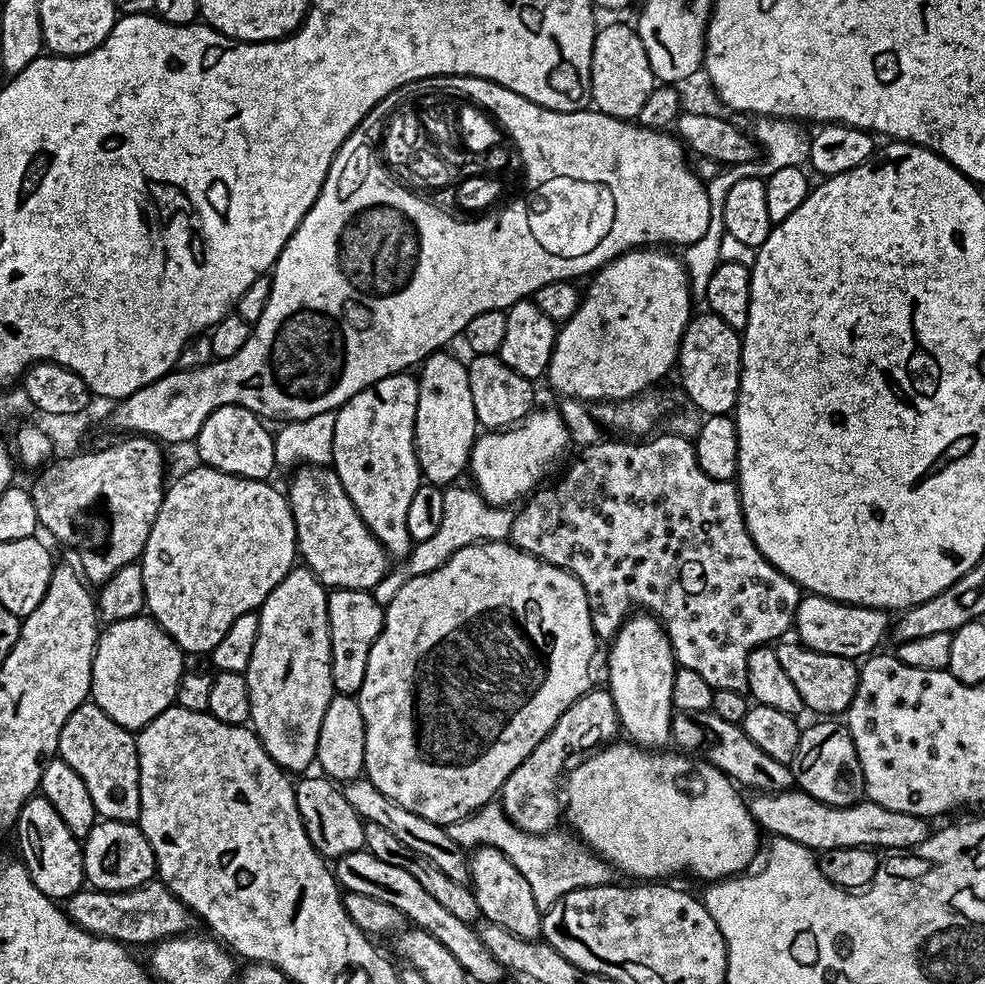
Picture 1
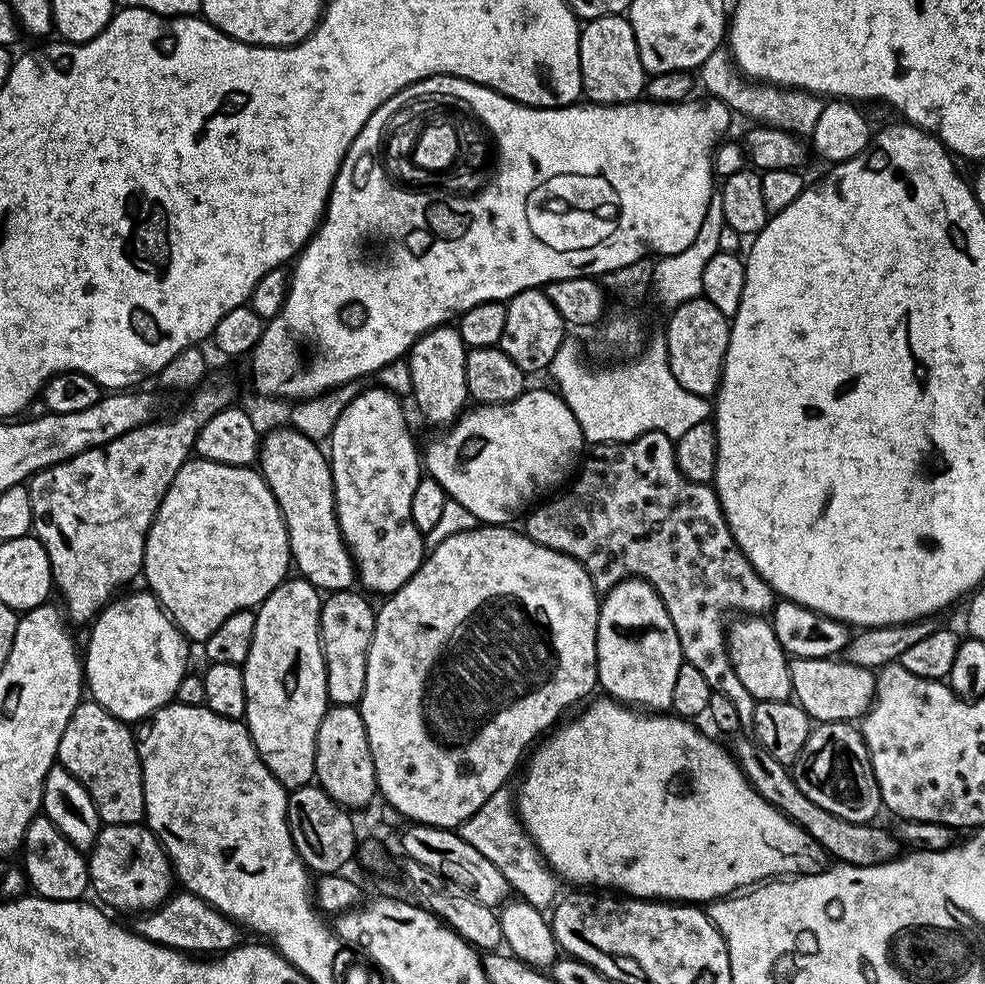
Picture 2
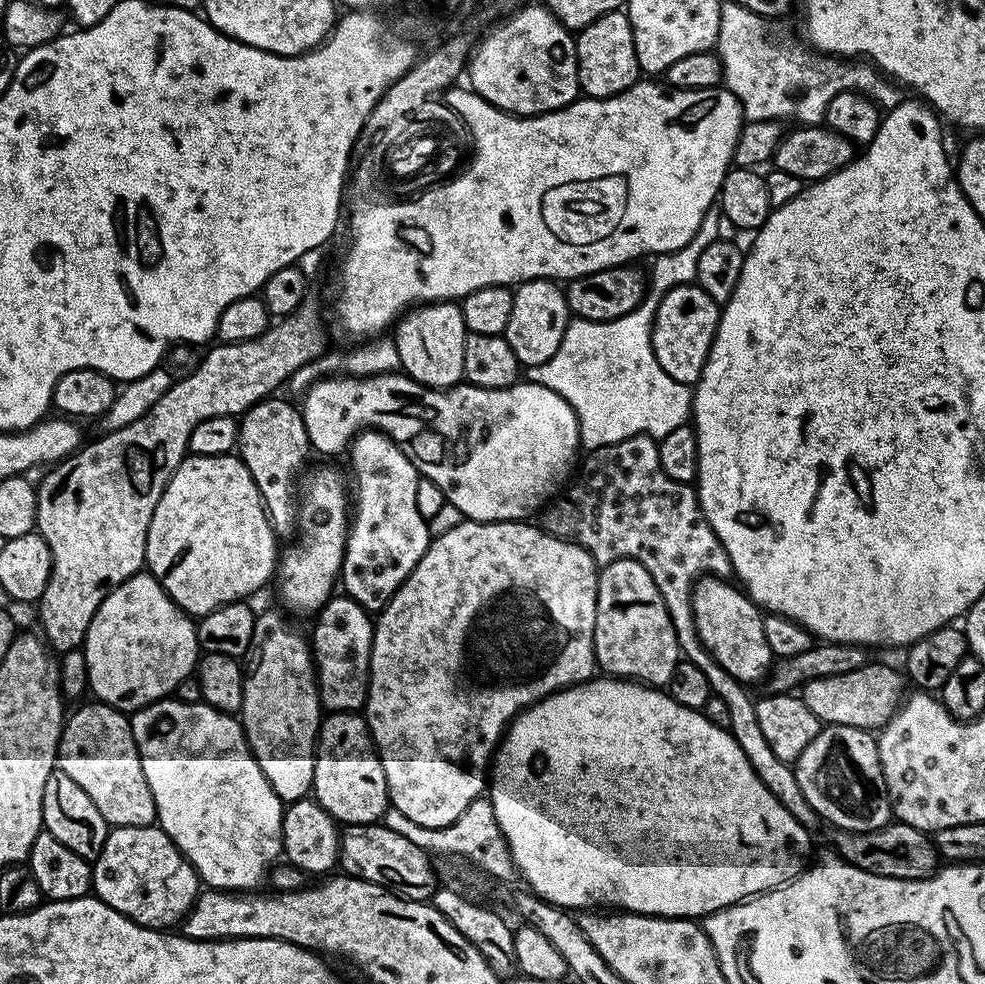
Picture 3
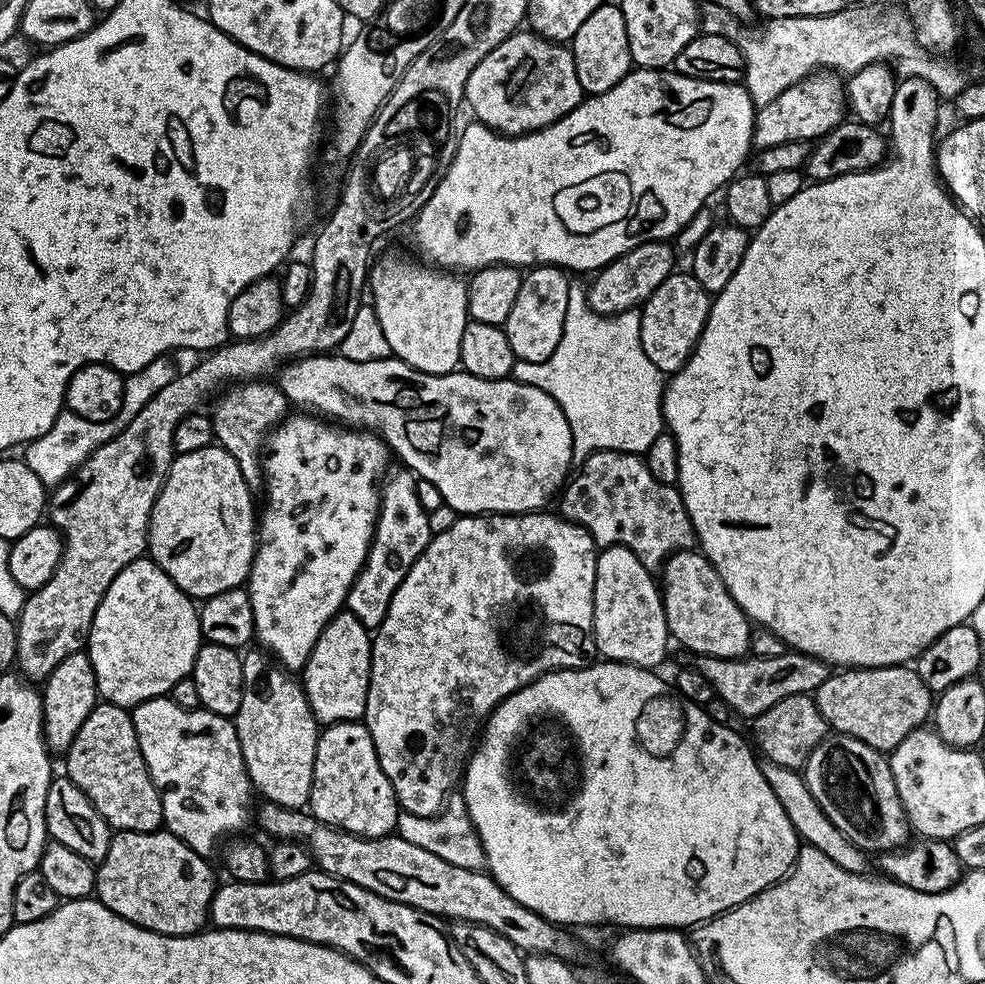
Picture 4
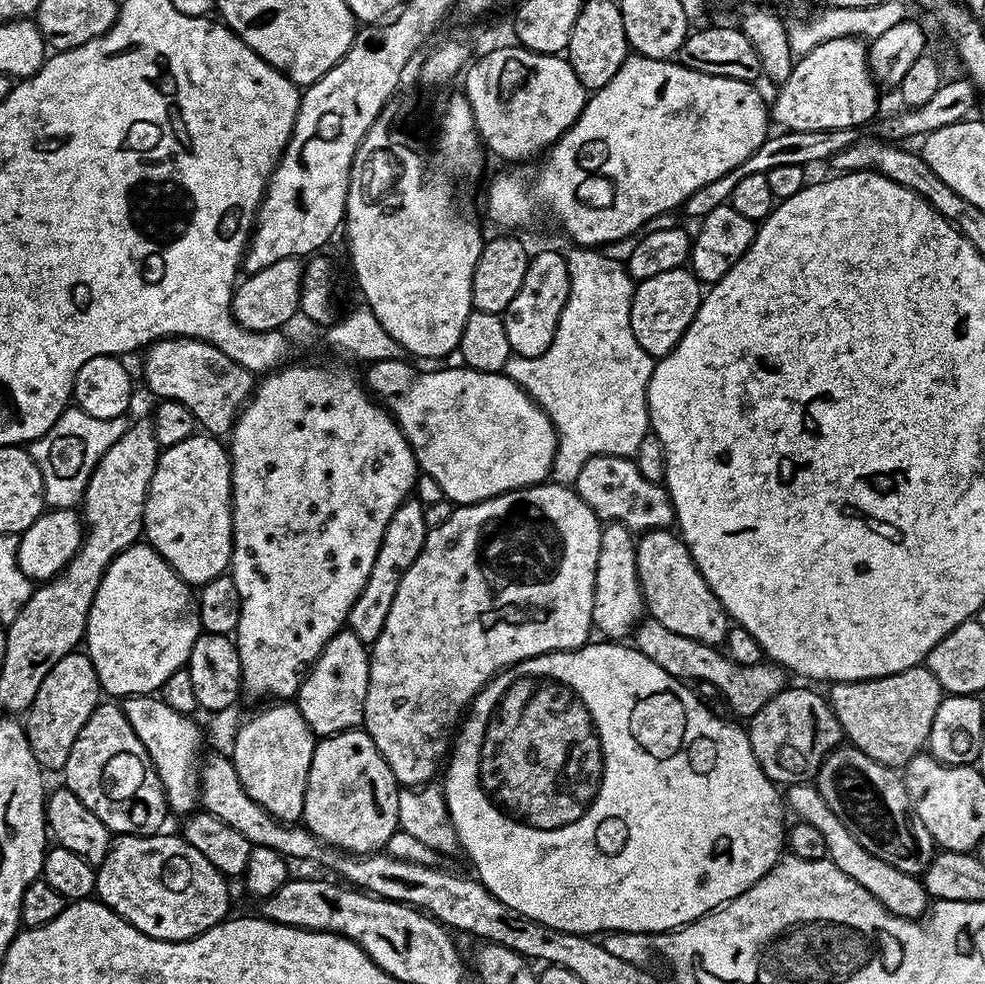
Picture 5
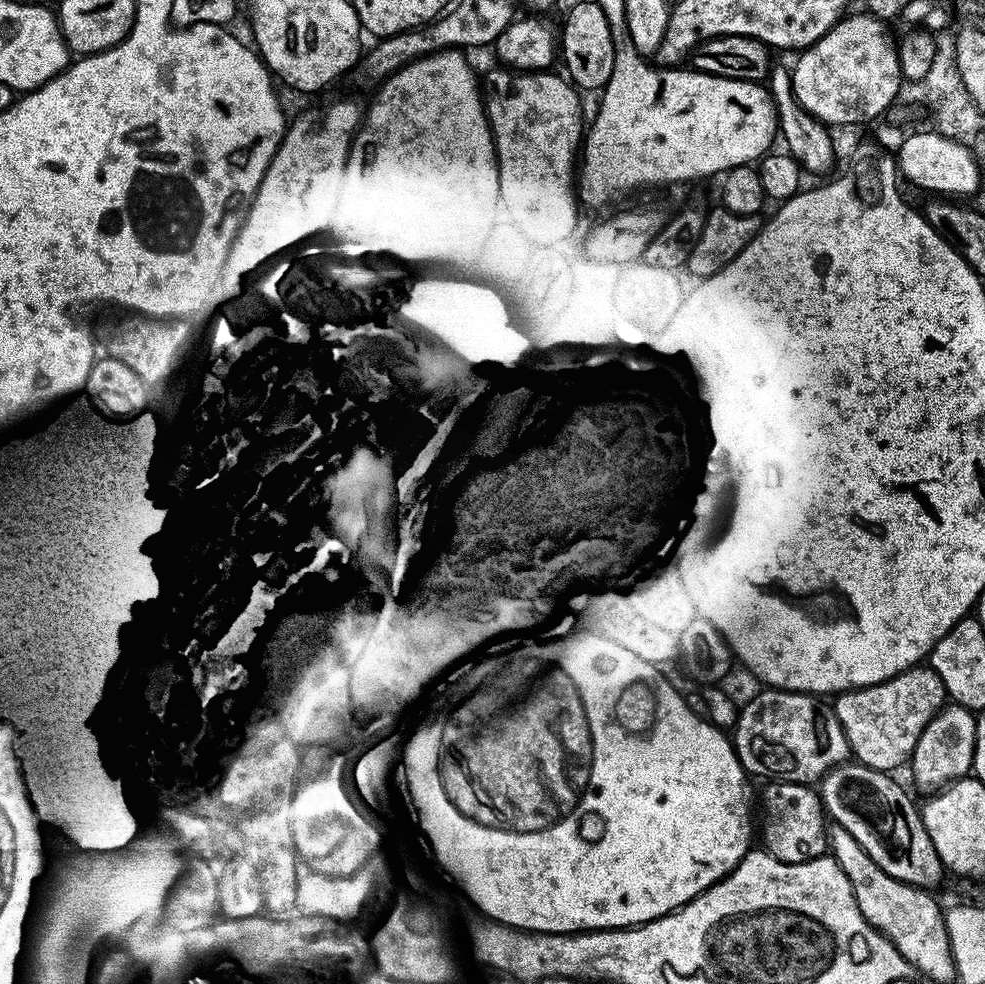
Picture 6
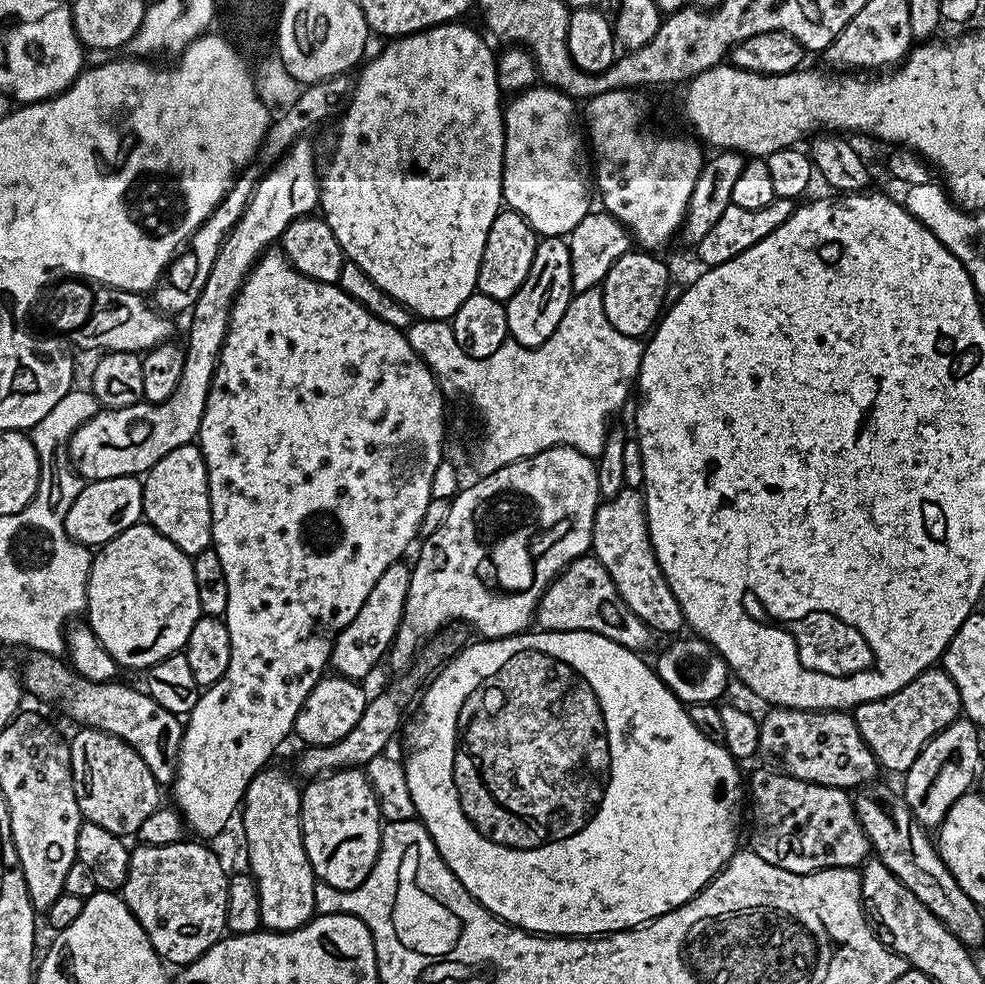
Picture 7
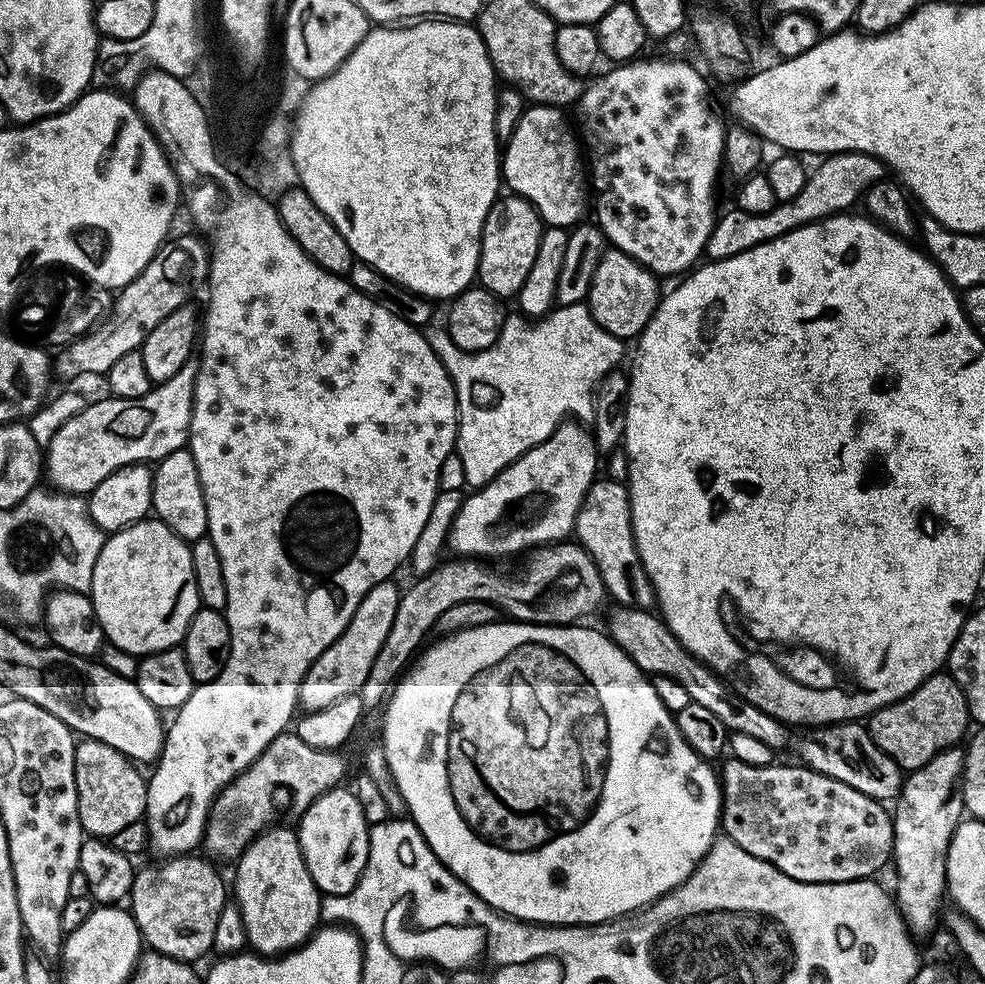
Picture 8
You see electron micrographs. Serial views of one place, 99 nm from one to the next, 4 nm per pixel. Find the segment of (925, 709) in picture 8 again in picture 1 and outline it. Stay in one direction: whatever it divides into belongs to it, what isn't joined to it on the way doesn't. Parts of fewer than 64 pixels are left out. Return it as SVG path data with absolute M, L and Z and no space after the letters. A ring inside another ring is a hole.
M799 642L777 643L775 650L778 662L782 662L782 670L786 670L798 694L802 694L802 702L807 711L821 712L819 715L824 718L836 718L847 713L860 677L857 665L853 661L834 654L816 653Z

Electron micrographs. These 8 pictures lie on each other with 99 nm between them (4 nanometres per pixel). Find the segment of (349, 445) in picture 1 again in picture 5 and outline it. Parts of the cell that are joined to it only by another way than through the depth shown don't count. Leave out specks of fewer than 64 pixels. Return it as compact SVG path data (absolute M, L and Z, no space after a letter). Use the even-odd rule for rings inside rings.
M409 498L402 506L398 506L398 510L394 510L386 526L386 534L378 546L378 558L374 562L374 570L370 570L370 578L366 578L366 586L348 615L347 627L354 634L358 634L358 638L364 644L372 645L378 634L382 634L386 626L386 614L390 614L394 594L398 594L398 582L403 578L404 572L410 570L410 566L422 550L424 539L428 537L429 529L426 526L424 509L425 505L420 500Z

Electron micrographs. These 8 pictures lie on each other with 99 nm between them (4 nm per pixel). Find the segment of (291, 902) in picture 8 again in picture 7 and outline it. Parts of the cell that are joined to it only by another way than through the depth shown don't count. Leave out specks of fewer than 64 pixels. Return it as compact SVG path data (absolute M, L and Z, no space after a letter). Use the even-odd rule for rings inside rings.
M265 767L263 772L259 772L244 792L242 815L246 828L246 841L249 842L247 867L258 888L261 925L270 932L293 932L295 928L307 924L316 912L314 890L318 881L316 875L312 873L310 858L304 849L304 835L300 829L301 785L299 783L296 785L292 781L290 773L272 767Z

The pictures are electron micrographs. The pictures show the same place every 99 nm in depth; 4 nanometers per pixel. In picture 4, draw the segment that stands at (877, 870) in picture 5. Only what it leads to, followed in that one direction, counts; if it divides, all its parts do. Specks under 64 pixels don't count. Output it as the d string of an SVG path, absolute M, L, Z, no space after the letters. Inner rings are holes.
M764 760L760 769L766 782L770 782L770 790L774 790L774 798L782 802L782 810L786 810L786 818L790 818L790 826L794 826L794 830L800 835L804 844L822 850L822 854L826 854L830 862L842 866L842 870L861 874L869 871L869 853L859 848L854 842L850 842L850 838L846 838L846 834L842 834L842 830L838 830L838 826L834 826L830 818L826 818L822 806L818 806L814 794L810 794L810 786L806 786L803 775L797 769L778 766L769 760Z

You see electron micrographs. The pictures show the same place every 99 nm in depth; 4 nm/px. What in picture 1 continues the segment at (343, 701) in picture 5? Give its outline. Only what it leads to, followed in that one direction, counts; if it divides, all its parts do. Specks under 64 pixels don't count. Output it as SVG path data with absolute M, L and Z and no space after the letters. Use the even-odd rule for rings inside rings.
M338 588L328 592L328 629L330 630L330 674L332 675L333 689L341 696L356 696L362 686L362 678L366 678L366 662L370 658L370 646L378 638L378 634L384 628L384 608L380 607L378 602L372 597L371 591L363 592L362 590L346 590Z

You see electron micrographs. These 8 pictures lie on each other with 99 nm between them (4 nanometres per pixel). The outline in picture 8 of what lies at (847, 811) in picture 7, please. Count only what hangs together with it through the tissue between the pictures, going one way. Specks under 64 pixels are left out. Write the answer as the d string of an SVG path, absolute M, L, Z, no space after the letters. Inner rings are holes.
M731 758L719 765L722 832L746 854L770 862L782 874L807 884L837 884L875 877L892 860L892 812L881 801L799 763L746 766Z

